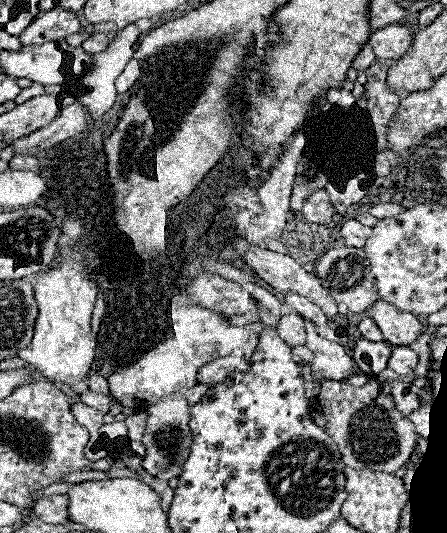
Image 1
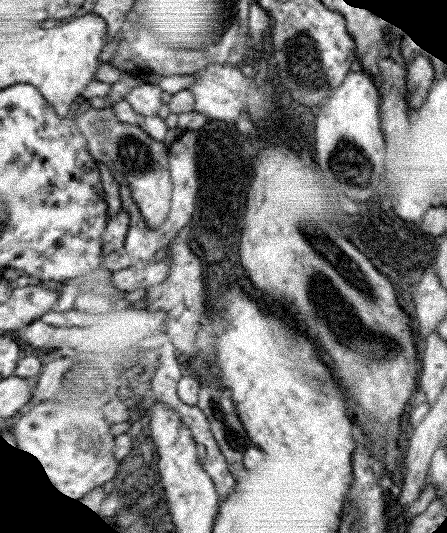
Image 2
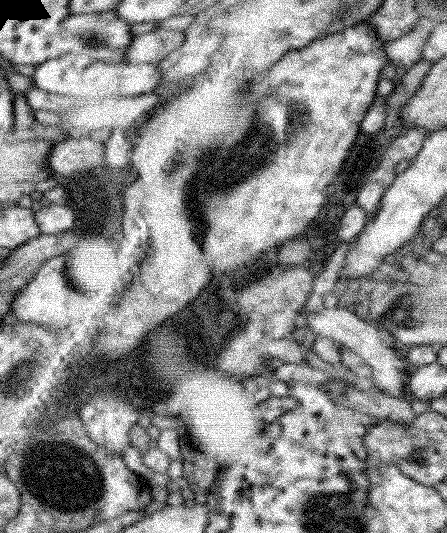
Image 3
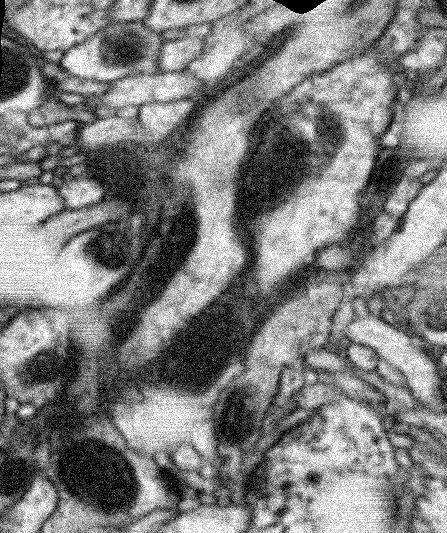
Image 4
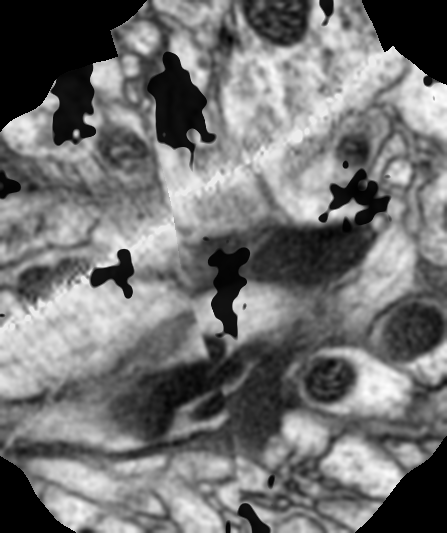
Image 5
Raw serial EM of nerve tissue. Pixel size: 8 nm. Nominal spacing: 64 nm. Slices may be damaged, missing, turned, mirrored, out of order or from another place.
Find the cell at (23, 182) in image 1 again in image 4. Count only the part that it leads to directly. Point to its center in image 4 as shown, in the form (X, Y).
(78, 192)

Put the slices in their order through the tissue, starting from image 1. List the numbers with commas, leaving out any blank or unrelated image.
1, 5, 2, 3, 4

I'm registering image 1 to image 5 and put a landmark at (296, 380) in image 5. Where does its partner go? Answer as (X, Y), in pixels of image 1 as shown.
(56, 215)

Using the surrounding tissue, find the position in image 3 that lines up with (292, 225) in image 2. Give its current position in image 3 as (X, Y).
(147, 259)

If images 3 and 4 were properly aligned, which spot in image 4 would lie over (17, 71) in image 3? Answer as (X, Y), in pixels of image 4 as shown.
(47, 57)

